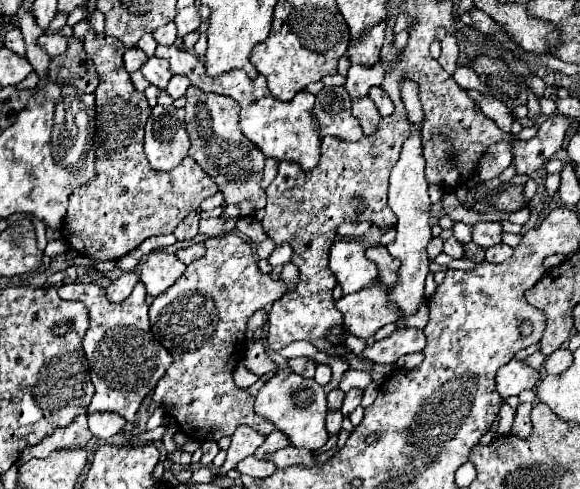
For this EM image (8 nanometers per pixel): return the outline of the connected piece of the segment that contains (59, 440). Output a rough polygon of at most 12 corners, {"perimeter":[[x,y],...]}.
{"perimeter":[[87,415],[55,429],[35,447],[23,449],[17,467],[45,459],[51,451],[85,447],[91,441]]}

